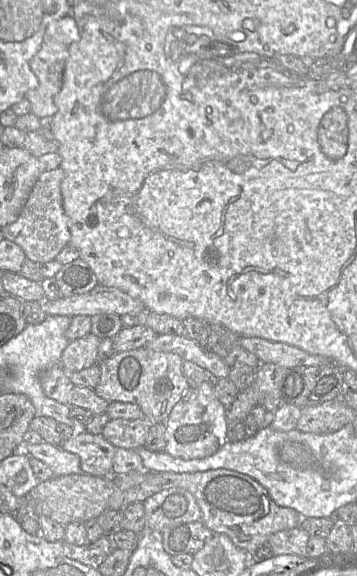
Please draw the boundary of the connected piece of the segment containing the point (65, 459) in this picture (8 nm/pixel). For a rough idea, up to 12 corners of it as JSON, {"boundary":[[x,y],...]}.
{"boundary":[[41,442],[24,445],[54,476],[81,473],[79,457]]}

